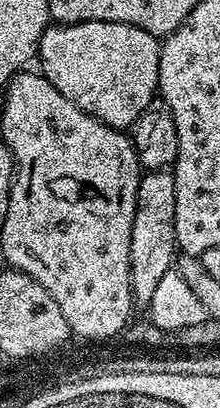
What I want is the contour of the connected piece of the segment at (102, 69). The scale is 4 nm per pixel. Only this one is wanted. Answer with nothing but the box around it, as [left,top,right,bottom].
[37,21,160,131]

